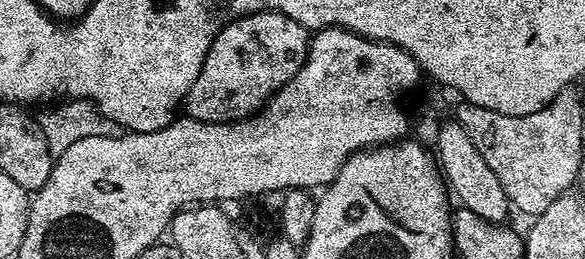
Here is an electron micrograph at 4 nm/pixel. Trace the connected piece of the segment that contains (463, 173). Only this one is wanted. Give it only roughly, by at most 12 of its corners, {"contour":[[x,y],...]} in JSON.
{"contour":[[443,122],[444,182],[464,209],[506,222],[513,206],[473,139]]}

